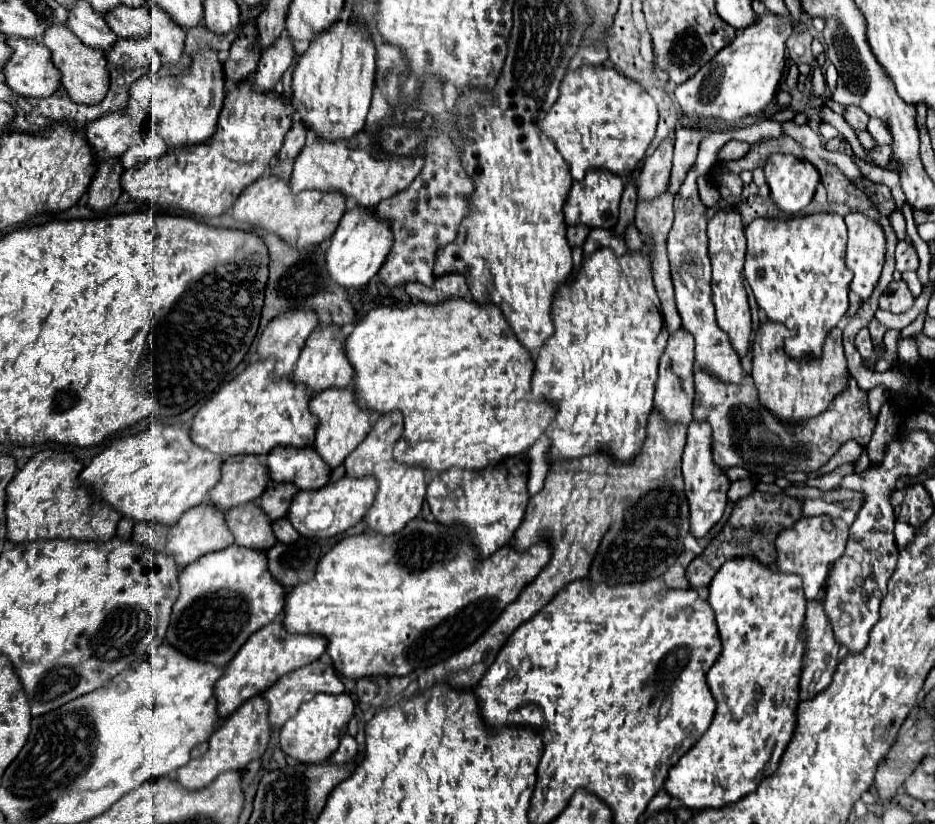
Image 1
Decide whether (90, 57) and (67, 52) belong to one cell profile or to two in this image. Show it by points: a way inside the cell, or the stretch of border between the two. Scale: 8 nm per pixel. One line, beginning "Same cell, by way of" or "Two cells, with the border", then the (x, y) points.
Same cell, by way of (77, 60)

